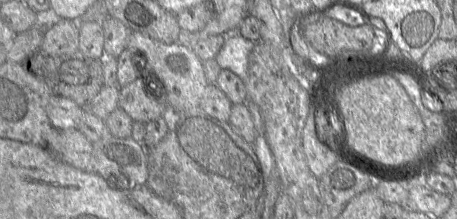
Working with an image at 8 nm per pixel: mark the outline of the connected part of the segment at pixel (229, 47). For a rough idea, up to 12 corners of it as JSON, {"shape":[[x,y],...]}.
{"shape":[[238,33],[226,35],[214,60],[246,81],[255,42]]}

